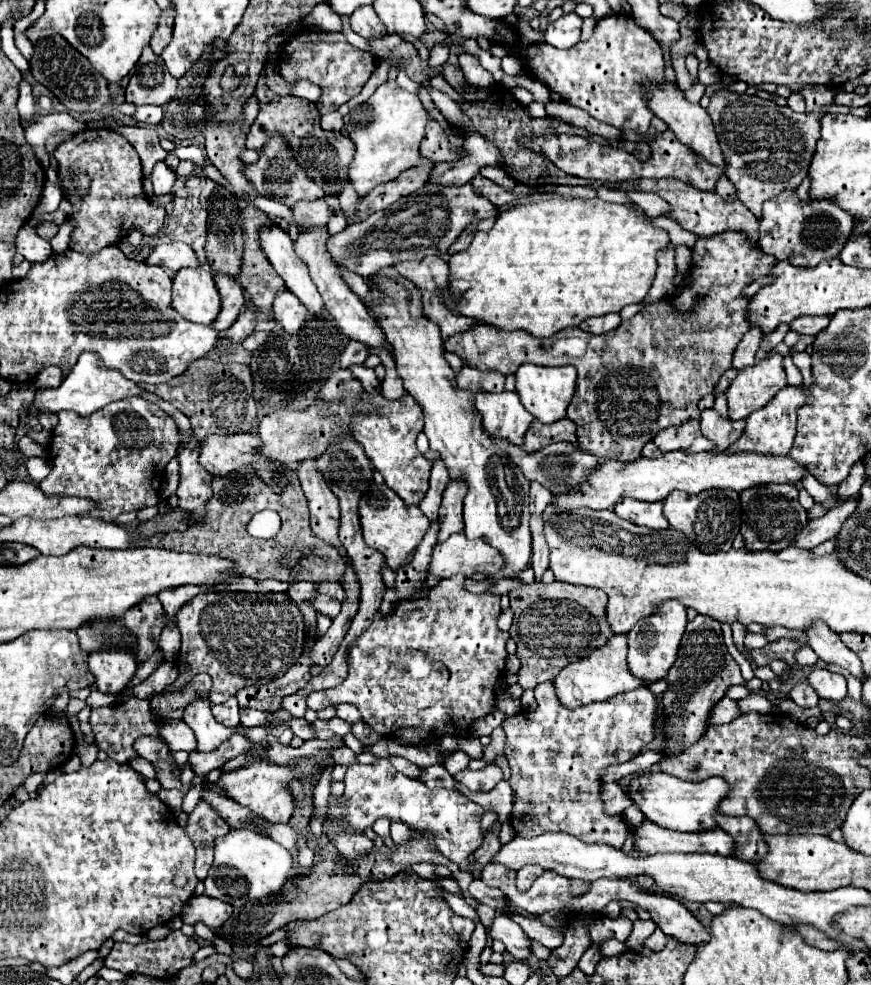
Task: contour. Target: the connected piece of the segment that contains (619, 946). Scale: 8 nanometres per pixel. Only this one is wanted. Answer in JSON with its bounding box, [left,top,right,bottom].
[599,939,626,957]

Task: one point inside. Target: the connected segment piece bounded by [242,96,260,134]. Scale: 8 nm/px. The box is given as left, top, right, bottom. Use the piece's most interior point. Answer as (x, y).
(251, 110)

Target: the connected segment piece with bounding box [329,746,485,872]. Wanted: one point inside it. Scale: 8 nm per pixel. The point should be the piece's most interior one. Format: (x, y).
(372, 791)

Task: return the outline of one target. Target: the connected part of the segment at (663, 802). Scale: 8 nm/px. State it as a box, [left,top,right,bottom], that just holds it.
[629,772,729,832]

